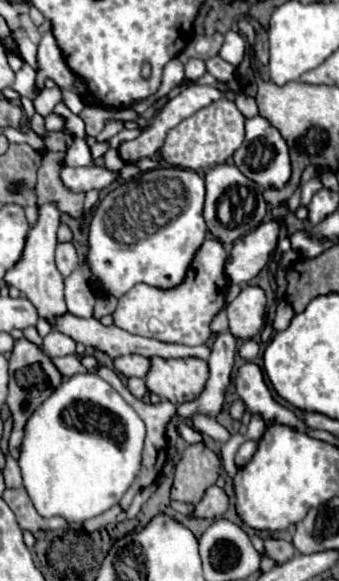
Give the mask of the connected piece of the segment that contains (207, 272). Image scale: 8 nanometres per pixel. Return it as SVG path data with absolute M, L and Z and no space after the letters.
M204 240L200 250L196 252L186 278L182 284L174 288L154 288L148 284L136 284L130 292L126 292L112 314L114 326L148 338L156 338L162 342L178 342L186 346L206 344L210 338L210 322L226 304L226 294L230 280L224 272L226 266L226 250L220 240Z

